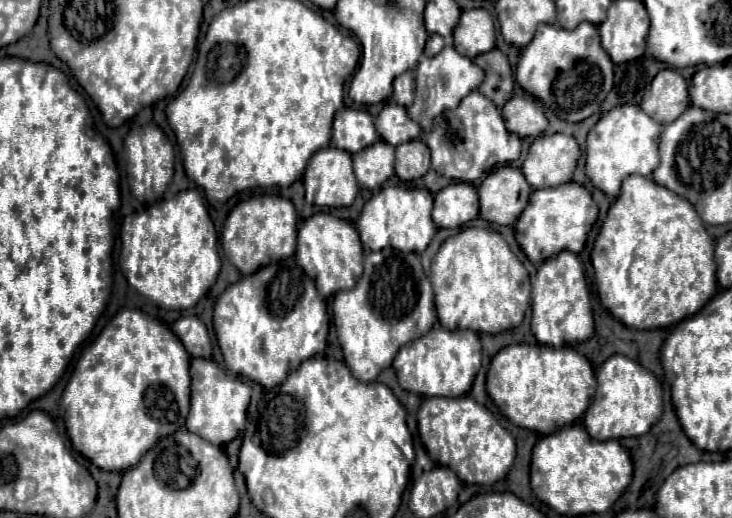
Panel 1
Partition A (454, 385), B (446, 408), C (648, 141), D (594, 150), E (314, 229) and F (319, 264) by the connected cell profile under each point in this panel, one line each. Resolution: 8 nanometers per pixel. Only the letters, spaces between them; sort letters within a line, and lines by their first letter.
A
B
C D
E F

